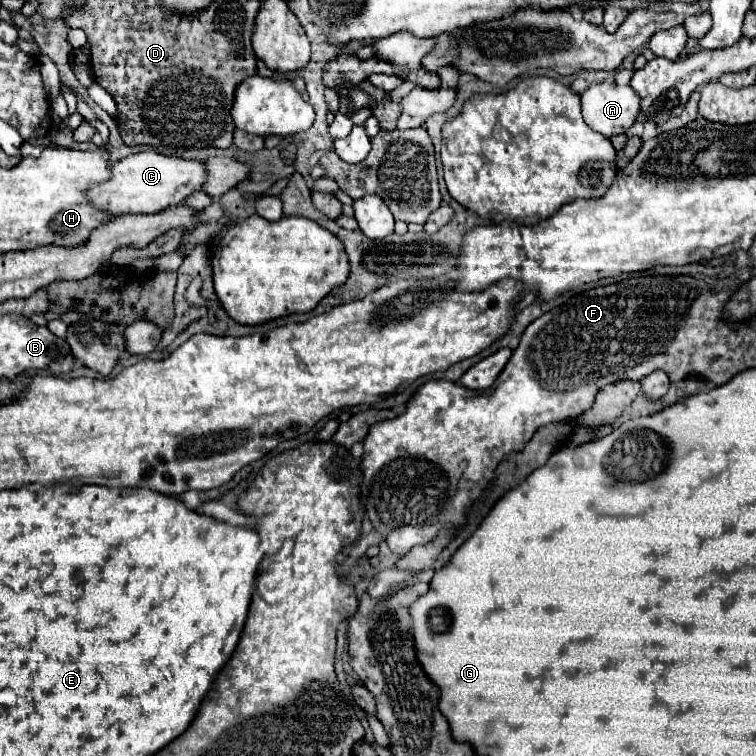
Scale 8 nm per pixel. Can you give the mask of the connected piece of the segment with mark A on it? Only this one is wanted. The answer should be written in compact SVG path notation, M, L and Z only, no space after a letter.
M607 81L595 83L581 93L583 119L593 131L613 137L625 133L635 123L639 101L641 97L637 97L629 85L619 87Z

